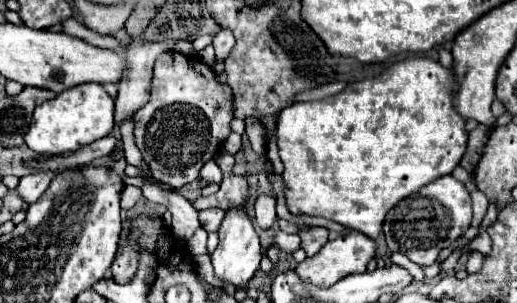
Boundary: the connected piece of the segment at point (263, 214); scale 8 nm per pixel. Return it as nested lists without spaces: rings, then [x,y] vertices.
[[[270,193],[258,195],[254,211],[256,211],[256,215],[254,215],[256,225],[260,229],[270,229],[272,223],[276,221],[276,199],[274,199],[274,195],[270,195]]]

